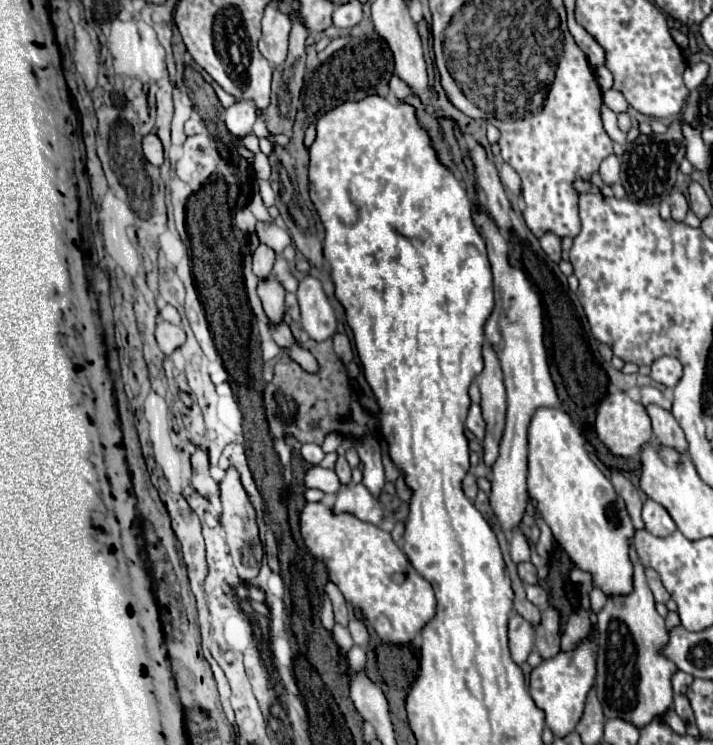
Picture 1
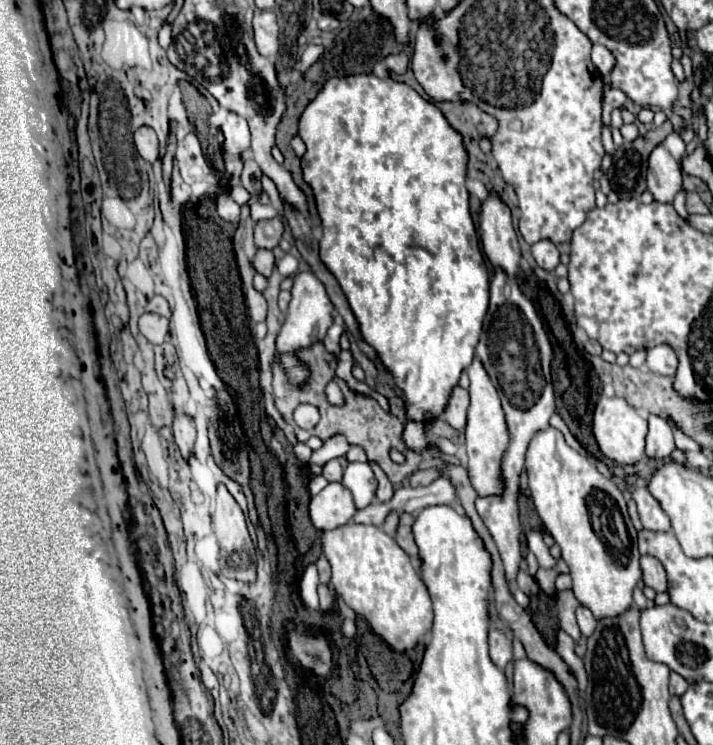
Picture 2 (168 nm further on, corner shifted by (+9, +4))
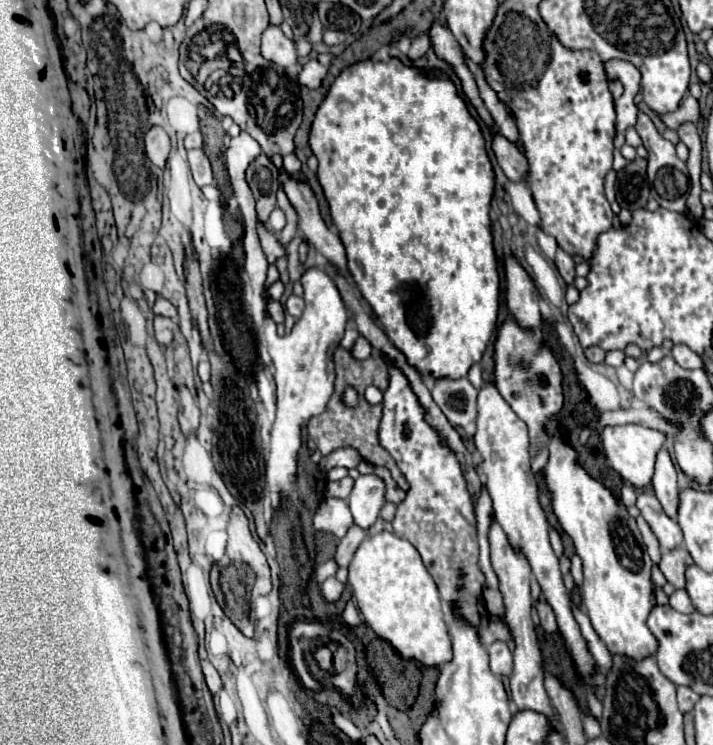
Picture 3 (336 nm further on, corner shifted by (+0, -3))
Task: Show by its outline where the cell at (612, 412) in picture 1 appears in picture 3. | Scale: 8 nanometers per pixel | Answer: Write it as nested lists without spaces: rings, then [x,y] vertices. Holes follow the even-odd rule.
[[[624,424],[624,426],[604,426],[604,430],[600,432],[600,440],[604,446],[604,454],[606,454],[606,462],[630,484],[634,484],[636,488],[642,488],[646,484],[650,484],[652,474],[654,474],[654,458],[660,450],[660,446],[666,442],[666,434],[652,430],[652,428],[644,428],[640,424]]]

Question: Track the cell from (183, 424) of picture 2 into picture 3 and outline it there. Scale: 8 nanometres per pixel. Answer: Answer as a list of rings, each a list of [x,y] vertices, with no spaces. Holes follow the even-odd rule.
[[[182,388],[180,390],[180,398],[178,398],[178,404],[180,404],[180,412],[178,412],[178,420],[180,420],[180,428],[186,436],[190,434],[196,434],[198,426],[200,426],[200,412],[198,412],[198,406],[192,398],[192,394]]]

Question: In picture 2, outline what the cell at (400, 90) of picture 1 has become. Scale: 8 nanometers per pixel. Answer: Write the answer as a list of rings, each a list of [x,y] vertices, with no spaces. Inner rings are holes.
[[[401,52],[397,55],[389,55],[389,57],[385,57],[385,65],[389,67],[391,73],[401,75],[401,73],[405,73],[405,69],[409,67],[409,59],[409,55]]]

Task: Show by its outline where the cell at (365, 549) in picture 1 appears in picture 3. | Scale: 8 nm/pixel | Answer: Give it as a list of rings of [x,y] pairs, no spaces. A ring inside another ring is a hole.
[[[386,530],[366,538],[348,566],[348,584],[366,624],[380,638],[388,640],[400,656],[418,660],[424,666],[442,666],[452,658],[436,584],[422,564],[418,550],[408,540]]]

